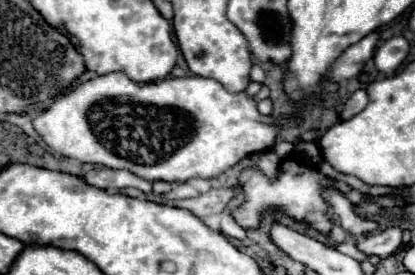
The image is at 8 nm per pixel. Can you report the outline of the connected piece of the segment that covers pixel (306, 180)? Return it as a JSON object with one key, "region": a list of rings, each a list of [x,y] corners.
{"region":[[[292,153],[288,159],[282,161],[280,165],[280,175],[278,179],[272,183],[268,181],[260,171],[252,171],[250,179],[242,185],[244,193],[246,193],[246,201],[232,211],[234,219],[244,227],[244,229],[256,229],[260,223],[260,211],[268,209],[268,207],[280,207],[286,215],[306,221],[310,223],[314,229],[328,233],[332,223],[328,219],[328,205],[326,201],[320,197],[320,193],[324,191],[324,187],[320,185],[320,179],[324,177],[318,169],[308,169],[308,165],[300,165],[300,161],[296,161],[296,157],[300,157],[298,153]]]}

